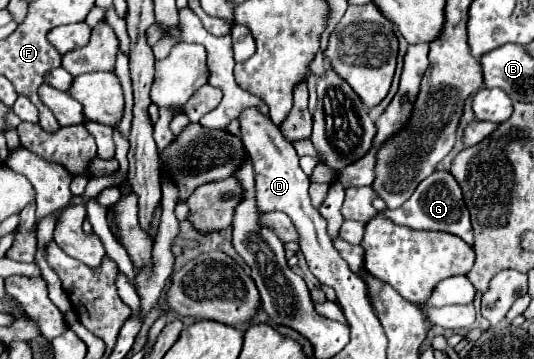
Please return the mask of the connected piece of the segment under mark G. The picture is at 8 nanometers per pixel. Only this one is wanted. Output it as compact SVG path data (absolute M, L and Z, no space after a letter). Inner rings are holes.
M450 172L430 174L426 180L422 180L418 184L412 198L408 198L396 210L384 210L384 216L400 226L408 226L408 228L416 228L416 230L444 230L444 232L450 232L450 234L462 238L470 246L474 242L470 214L462 200L462 190Z

